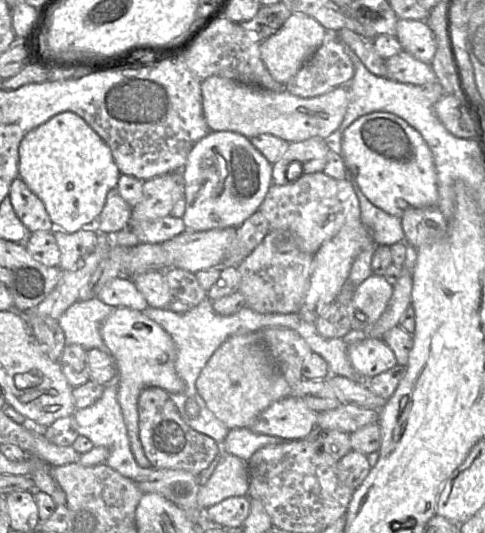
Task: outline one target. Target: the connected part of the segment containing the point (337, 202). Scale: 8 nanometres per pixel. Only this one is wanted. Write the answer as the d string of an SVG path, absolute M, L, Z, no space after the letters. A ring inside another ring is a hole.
M323 172L305 174L298 181L286 185L271 184L258 210L269 222L270 230L292 231L298 248L311 255L342 227L357 227L362 224L359 199L352 182L348 178L334 179Z

